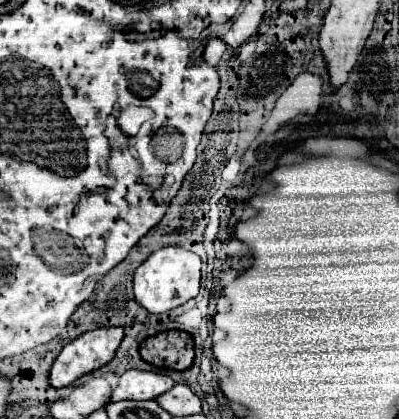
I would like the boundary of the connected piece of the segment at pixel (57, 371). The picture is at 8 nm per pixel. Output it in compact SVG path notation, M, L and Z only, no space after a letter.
M96 328L74 338L54 360L50 370L50 384L54 388L68 386L98 366L108 364L114 358L122 338L122 328Z

